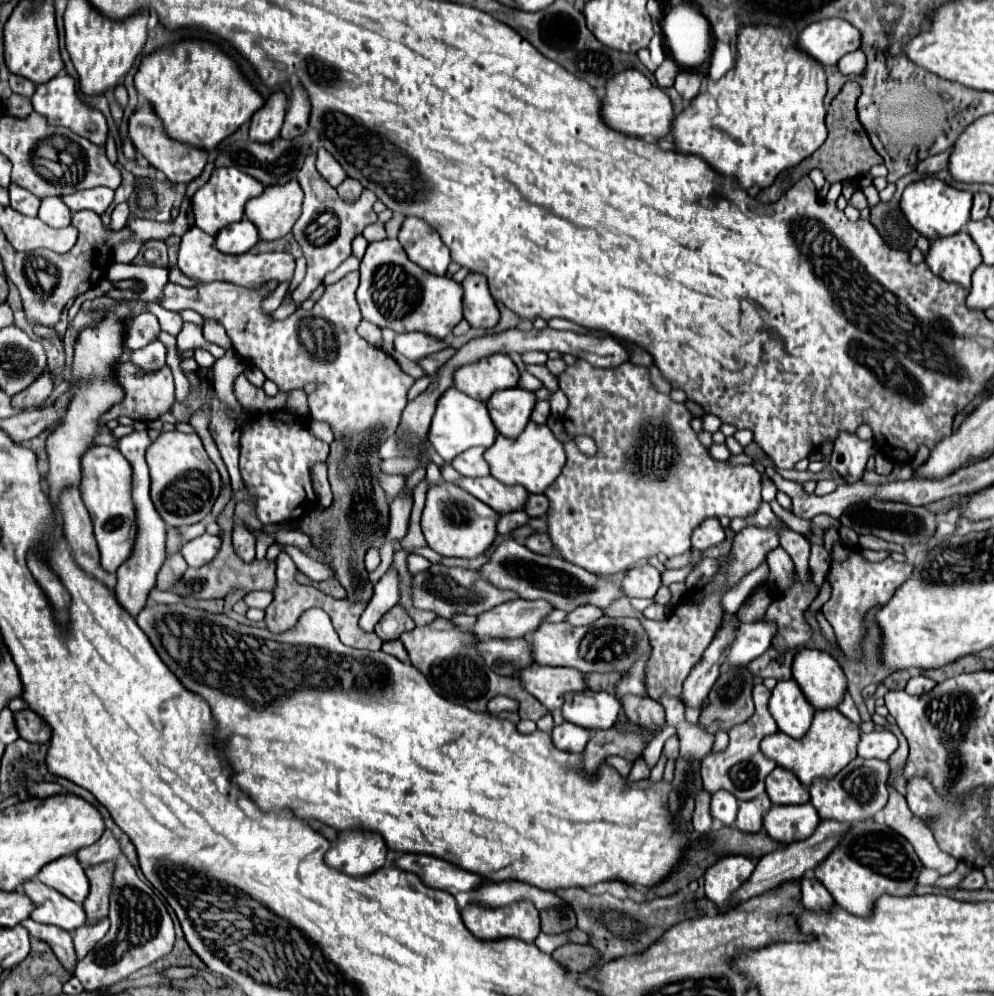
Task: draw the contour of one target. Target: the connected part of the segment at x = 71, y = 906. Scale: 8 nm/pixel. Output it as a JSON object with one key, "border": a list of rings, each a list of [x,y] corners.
{"border":[[[25,883],[25,891],[33,901],[43,901],[41,905],[37,905],[37,909],[31,913],[31,919],[37,923],[47,923],[47,925],[55,925],[61,927],[65,931],[73,931],[81,925],[85,925],[87,917],[81,905],[73,903],[71,899],[67,899],[65,895],[61,895],[59,891],[43,885],[43,883]]]}

